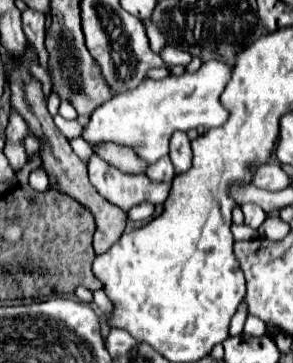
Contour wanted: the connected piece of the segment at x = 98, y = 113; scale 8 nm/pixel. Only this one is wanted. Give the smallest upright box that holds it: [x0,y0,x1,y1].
[83,59,233,163]

